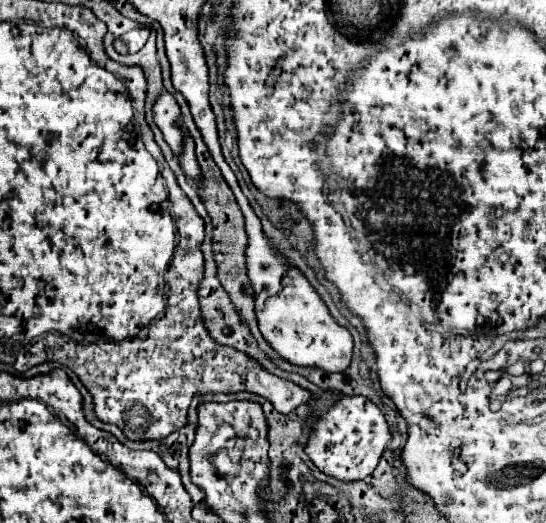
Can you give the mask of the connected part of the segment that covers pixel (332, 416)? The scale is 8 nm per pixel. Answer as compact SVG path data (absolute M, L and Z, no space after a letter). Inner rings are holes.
M360 395L343 396L325 414L321 414L311 428L313 432L305 444L307 456L323 474L341 482L355 482L369 476L391 440L391 432L381 410Z

